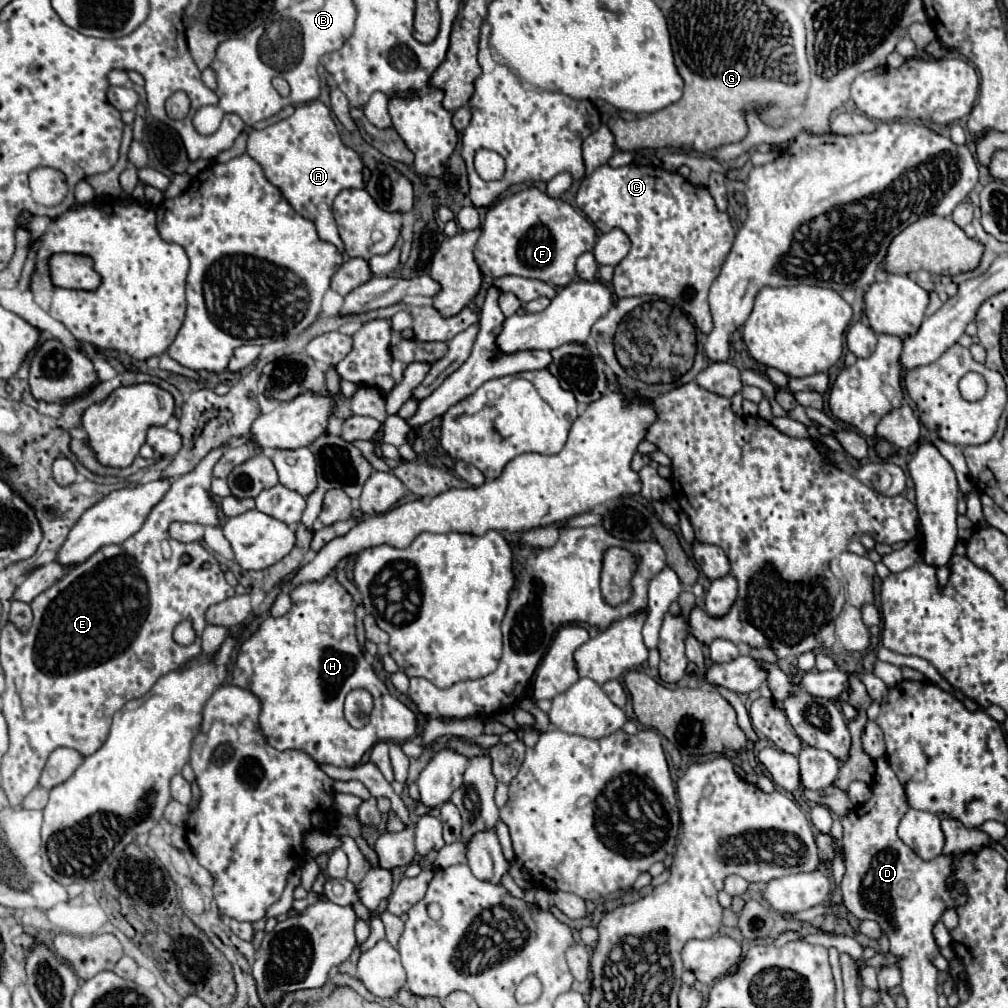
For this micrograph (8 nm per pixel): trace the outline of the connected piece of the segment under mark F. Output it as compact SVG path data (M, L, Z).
M530 186L500 198L488 208L482 222L482 236L474 248L474 258L486 280L514 274L562 288L576 276L576 258L594 250L594 244L596 230L582 214L578 214L568 202Z

